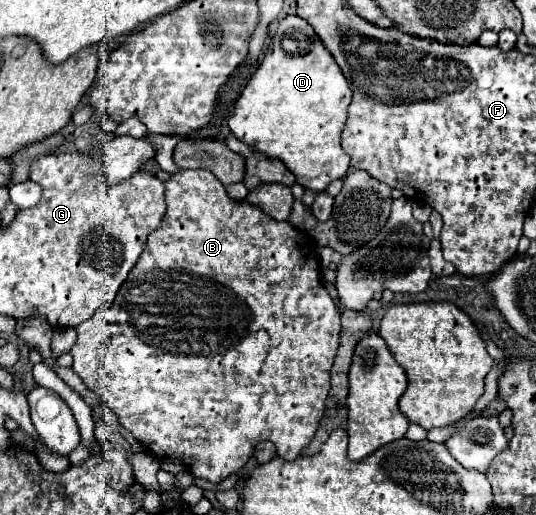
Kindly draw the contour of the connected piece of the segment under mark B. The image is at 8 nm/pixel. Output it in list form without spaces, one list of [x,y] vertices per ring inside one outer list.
[[[181,170],[165,182],[167,212],[159,230],[147,238],[147,246],[139,262],[121,284],[121,292],[113,304],[101,306],[87,322],[77,328],[77,342],[71,350],[73,372],[85,382],[85,386],[101,396],[107,408],[119,418],[121,426],[127,428],[147,452],[161,460],[179,460],[185,468],[203,480],[213,484],[223,482],[227,476],[239,472],[251,458],[257,442],[269,440],[275,444],[277,454],[285,460],[295,460],[303,448],[309,446],[319,420],[325,412],[325,400],[331,388],[329,370],[333,366],[339,346],[339,310],[319,280],[317,248],[311,236],[299,232],[289,222],[277,222],[269,218],[261,208],[235,202],[227,196],[223,184],[209,170]]]

